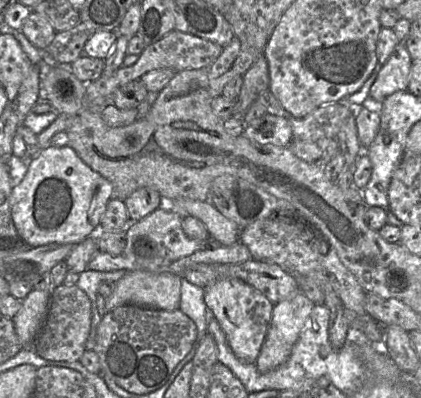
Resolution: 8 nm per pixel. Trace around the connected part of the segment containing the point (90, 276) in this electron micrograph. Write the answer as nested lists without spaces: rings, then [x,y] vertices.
[[[86,270],[79,274],[79,279],[76,283],[81,290],[83,290],[91,300],[92,318],[91,329],[89,337],[86,341],[86,349],[94,350],[96,345],[96,334],[98,325],[101,322],[102,316],[97,308],[97,293],[100,285],[105,281],[117,282],[126,274],[125,270],[116,270],[112,272],[101,272],[94,270]]]

